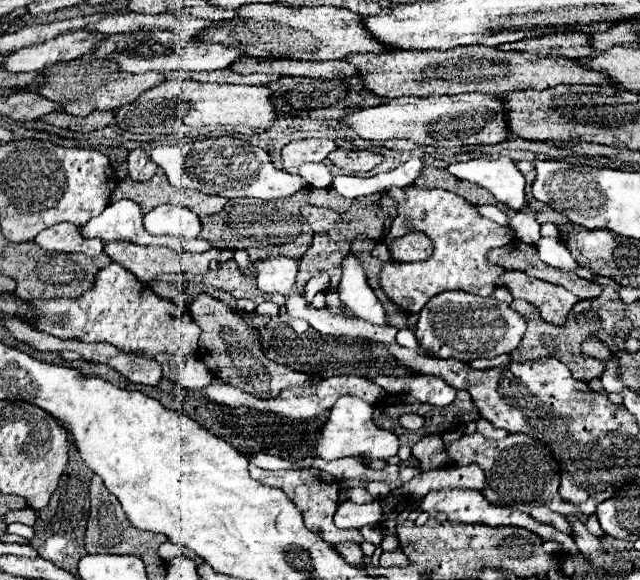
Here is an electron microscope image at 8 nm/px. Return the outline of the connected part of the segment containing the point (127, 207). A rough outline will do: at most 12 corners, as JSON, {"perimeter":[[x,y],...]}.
{"perimeter":[[121,199],[89,219],[85,237],[195,251],[193,239],[151,235],[143,211]]}

